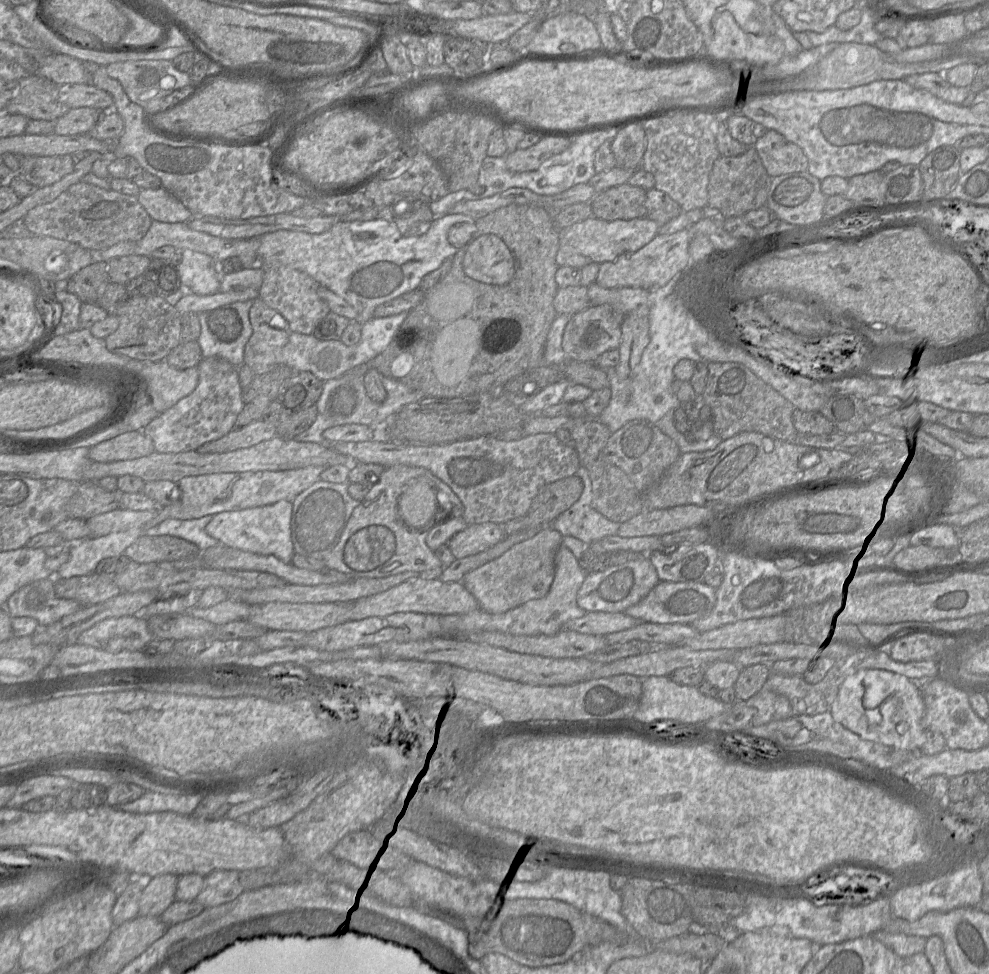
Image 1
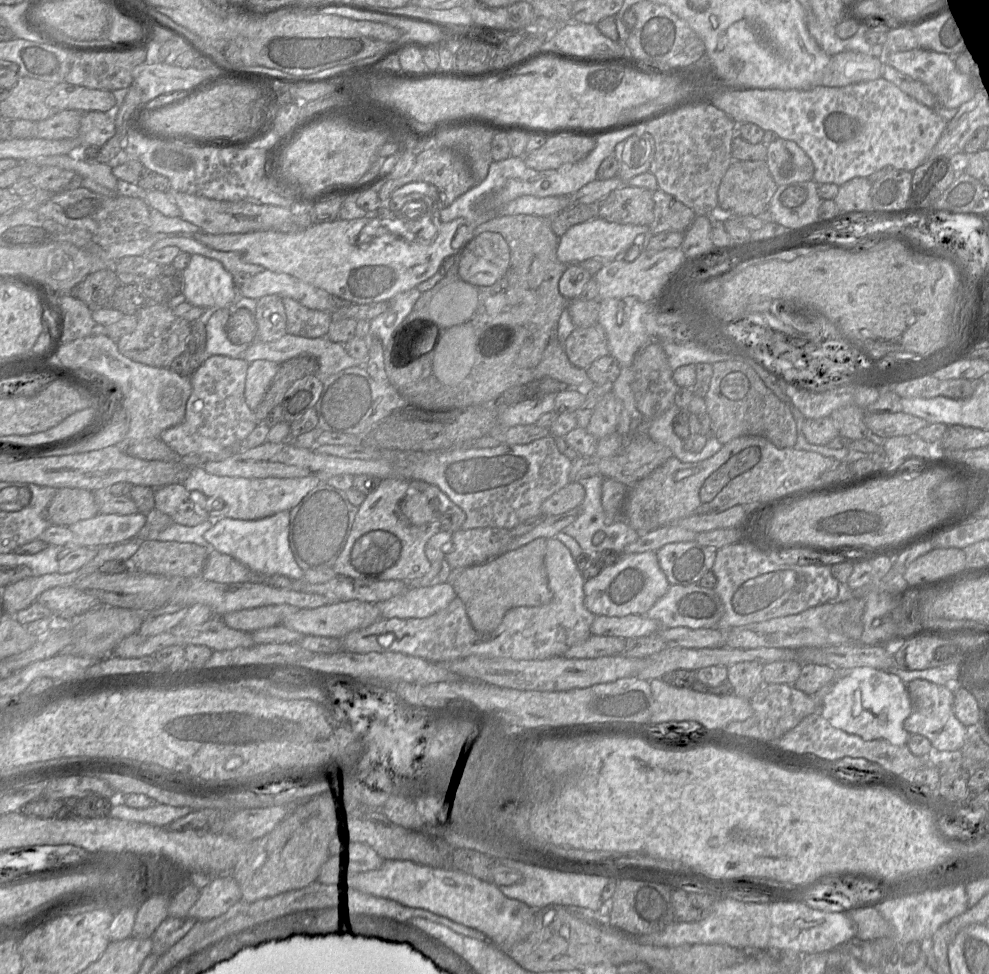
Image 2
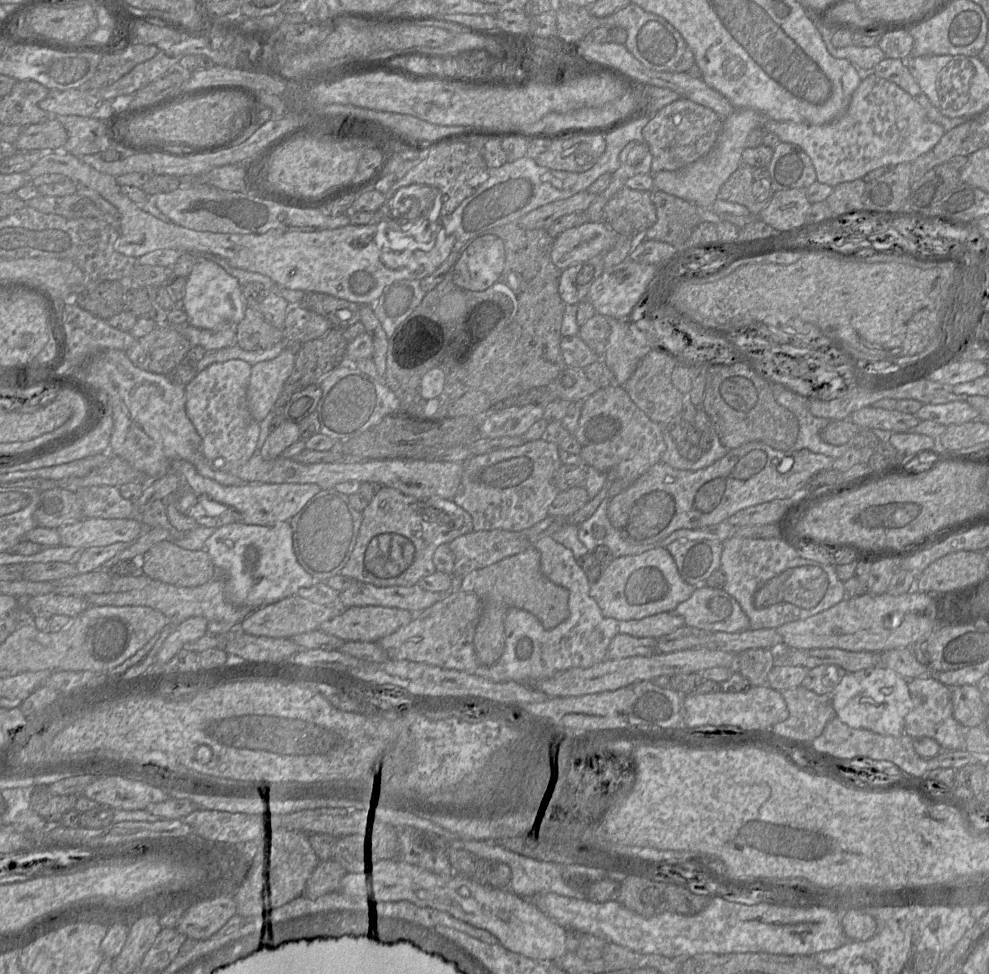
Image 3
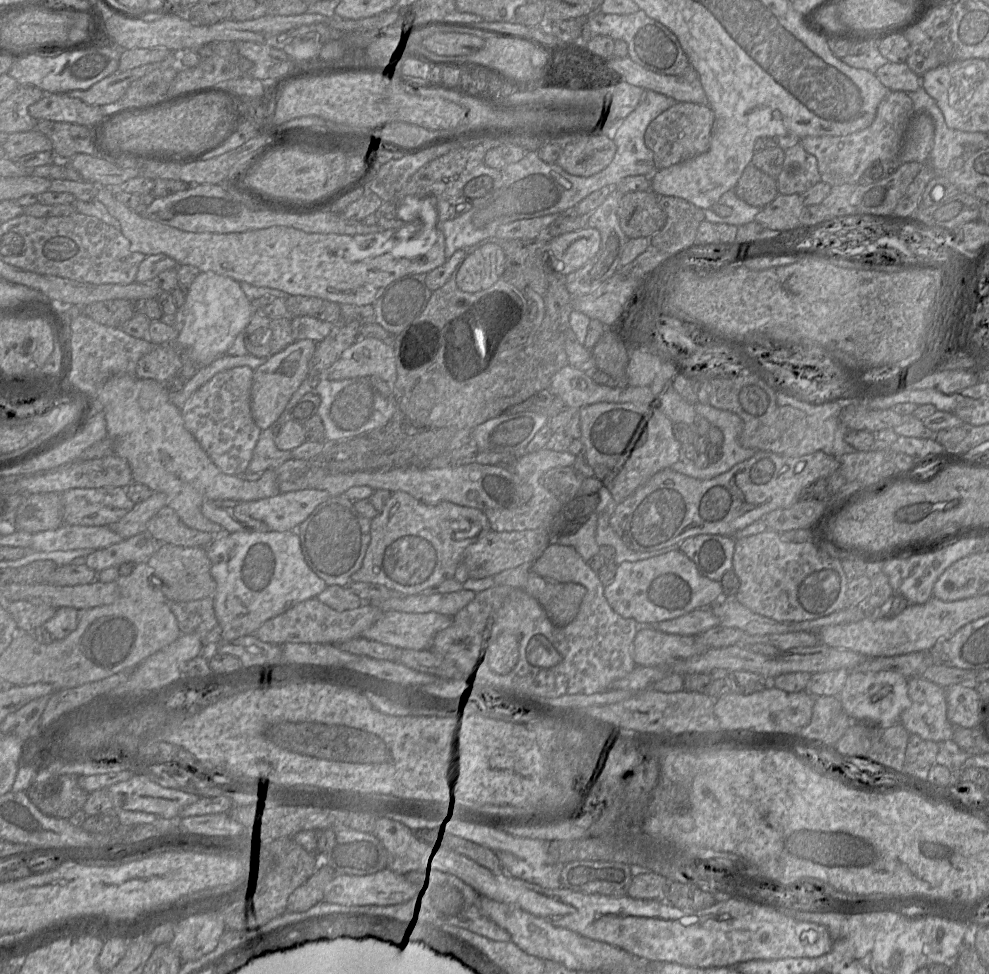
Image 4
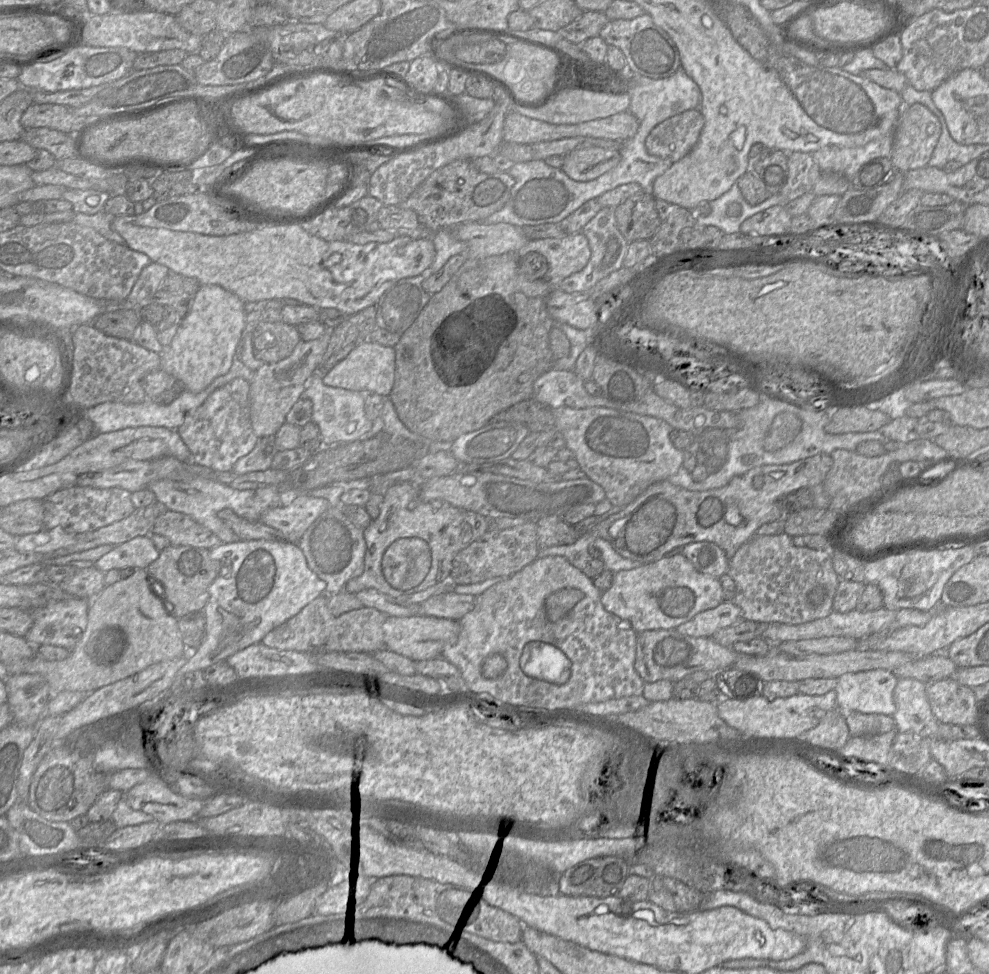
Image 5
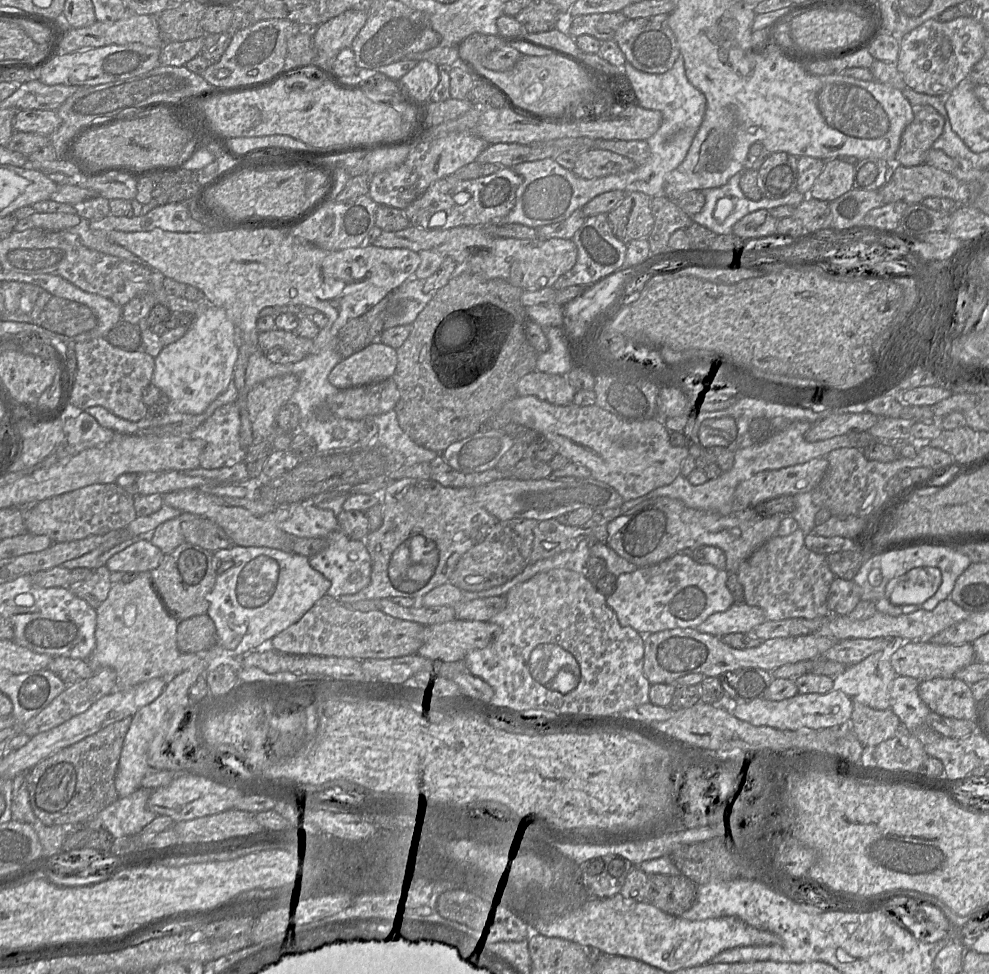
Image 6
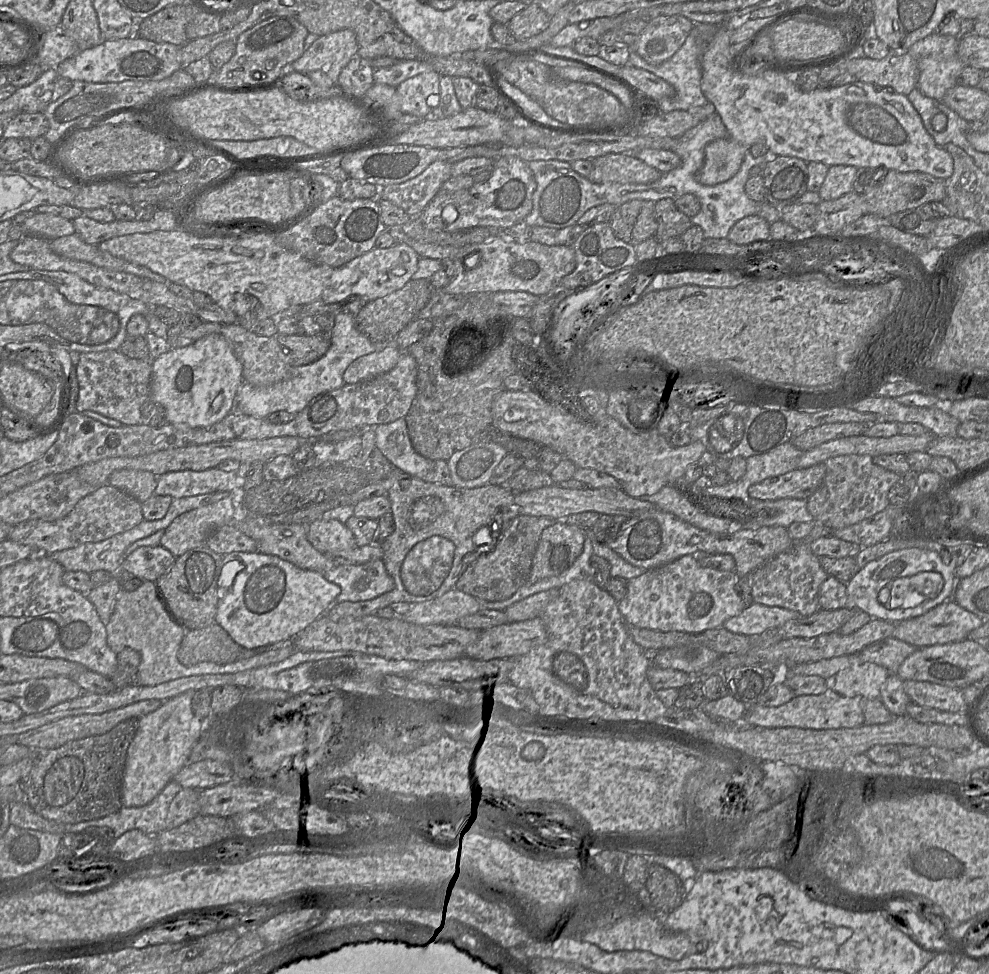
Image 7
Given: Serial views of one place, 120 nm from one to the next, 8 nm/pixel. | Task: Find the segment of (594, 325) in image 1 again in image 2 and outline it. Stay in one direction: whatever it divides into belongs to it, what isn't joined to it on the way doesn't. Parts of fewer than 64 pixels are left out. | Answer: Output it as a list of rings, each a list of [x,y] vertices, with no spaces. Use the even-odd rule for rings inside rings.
[[[599,323],[592,327],[575,327],[563,346],[570,362],[581,369],[587,369],[598,358],[610,354],[605,331]]]

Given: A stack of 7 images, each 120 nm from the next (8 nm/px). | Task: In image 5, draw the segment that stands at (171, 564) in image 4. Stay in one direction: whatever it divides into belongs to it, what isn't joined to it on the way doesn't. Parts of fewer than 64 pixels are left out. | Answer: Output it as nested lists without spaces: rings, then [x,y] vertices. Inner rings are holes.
[[[171,546],[160,551],[159,557],[146,569],[151,585],[159,595],[164,593],[170,613],[177,619],[201,614],[209,599],[209,587],[219,573],[219,563],[212,560],[209,550],[192,546]]]

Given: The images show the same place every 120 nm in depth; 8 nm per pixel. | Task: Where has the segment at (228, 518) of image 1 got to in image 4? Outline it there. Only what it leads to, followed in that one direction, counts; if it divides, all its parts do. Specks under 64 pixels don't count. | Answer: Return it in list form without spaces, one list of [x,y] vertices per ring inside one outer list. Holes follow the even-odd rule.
[[[297,529],[233,532],[214,536],[206,547],[216,582],[214,611],[221,626],[221,642],[253,634],[265,621],[294,605],[315,598],[327,586],[306,564]]]

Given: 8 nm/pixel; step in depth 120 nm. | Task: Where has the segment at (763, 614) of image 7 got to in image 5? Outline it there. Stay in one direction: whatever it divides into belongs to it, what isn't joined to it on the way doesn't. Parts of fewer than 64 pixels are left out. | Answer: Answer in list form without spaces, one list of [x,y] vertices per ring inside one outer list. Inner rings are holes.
[[[723,601],[715,608],[699,612],[691,620],[680,624],[676,630],[691,637],[711,637],[717,630],[741,619],[741,609],[732,601]]]

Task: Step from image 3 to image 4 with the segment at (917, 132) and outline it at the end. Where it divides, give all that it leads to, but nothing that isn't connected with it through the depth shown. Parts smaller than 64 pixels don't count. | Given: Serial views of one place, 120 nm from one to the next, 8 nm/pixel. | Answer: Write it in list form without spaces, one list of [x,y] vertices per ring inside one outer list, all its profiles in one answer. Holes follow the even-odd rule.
[[[893,91],[879,103],[875,118],[867,128],[843,136],[807,136],[799,143],[813,155],[818,164],[821,181],[831,187],[856,184],[863,172],[874,162],[896,162],[896,153],[904,127],[913,115],[913,105],[907,92]]]

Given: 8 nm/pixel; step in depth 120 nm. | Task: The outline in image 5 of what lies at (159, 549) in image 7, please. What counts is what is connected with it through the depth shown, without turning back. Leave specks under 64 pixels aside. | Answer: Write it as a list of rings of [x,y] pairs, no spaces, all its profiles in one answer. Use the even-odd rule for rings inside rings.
[[[140,536],[116,545],[110,552],[93,563],[93,567],[105,573],[111,569],[142,568],[159,557],[160,551],[154,546],[150,536]]]

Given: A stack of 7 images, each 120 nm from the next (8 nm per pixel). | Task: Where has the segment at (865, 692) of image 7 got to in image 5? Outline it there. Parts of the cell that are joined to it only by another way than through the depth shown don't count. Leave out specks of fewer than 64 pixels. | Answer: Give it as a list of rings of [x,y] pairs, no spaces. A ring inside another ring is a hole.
[[[885,669],[845,673],[837,678],[834,688],[838,709],[893,716],[896,712],[894,689],[897,681],[893,672]]]

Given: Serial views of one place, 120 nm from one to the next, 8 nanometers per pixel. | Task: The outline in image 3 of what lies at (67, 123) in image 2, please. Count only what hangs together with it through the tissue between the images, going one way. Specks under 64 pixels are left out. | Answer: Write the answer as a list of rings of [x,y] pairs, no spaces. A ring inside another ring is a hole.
[[[57,117],[23,128],[13,146],[17,152],[60,151],[68,139],[67,132]]]

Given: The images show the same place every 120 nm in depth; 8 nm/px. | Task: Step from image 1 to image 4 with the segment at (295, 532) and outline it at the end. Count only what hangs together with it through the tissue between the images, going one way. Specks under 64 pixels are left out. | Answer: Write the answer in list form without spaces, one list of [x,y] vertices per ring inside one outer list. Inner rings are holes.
[[[329,495],[305,521],[296,527],[306,564],[326,585],[346,587],[350,576],[359,569],[361,555],[364,553],[369,542],[369,521],[355,511],[353,501],[344,495]]]

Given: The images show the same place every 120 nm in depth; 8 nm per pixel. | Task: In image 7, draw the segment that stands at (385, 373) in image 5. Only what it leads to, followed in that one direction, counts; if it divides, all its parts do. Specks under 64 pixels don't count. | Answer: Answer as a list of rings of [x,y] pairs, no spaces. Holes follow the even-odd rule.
[[[389,344],[380,351],[362,356],[353,361],[345,370],[343,380],[345,384],[356,384],[386,373],[396,366],[402,354],[403,351],[401,351],[397,345]]]

